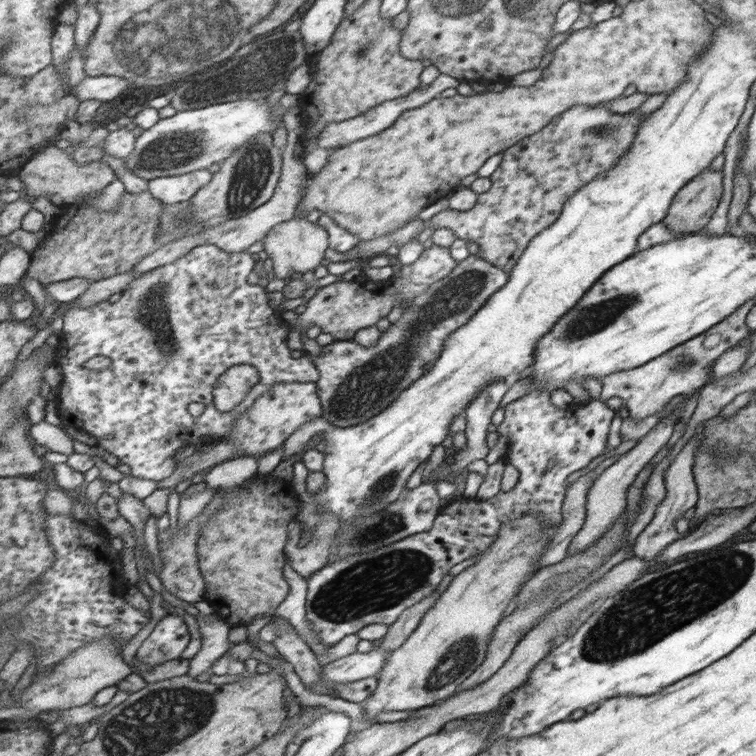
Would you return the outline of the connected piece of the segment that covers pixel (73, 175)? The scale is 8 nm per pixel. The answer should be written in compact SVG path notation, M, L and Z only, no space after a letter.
M47 146L29 160L17 177L23 182L26 196L37 201L39 196L45 195L49 203L58 208L79 202L89 194L103 191L118 178L113 167L101 159L84 165L78 164L78 159L74 162L71 154L65 153L65 150L58 146Z

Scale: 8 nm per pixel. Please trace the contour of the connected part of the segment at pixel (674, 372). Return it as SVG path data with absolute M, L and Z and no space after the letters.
M753 299L743 302L729 317L719 321L705 333L682 342L681 345L677 345L659 357L646 362L645 365L637 366L631 370L620 370L602 377L600 379L601 388L596 390L596 398L607 400L607 398L617 397L621 399L625 404L623 415L631 418L633 422L639 422L647 416L659 414L675 396L681 394L687 397L691 396L696 389L703 387L710 379L710 374L706 371L709 362L747 336L748 328L745 317L753 305Z

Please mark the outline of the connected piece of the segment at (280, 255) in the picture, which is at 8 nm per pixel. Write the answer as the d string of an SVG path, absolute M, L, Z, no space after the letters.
M296 216L273 227L263 244L271 260L274 276L281 279L297 278L305 272L317 270L317 266L327 262L325 252L330 248L330 234L318 221L313 223L306 220L305 217Z

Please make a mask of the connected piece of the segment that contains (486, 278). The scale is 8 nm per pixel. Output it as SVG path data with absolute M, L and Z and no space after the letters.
M469 255L459 261L446 277L435 281L417 297L413 297L409 304L403 305L399 319L380 333L373 346L365 348L354 340L334 340L322 348L322 355L304 353L304 357L313 361L320 372L320 379L317 382L318 394L322 399L323 417L326 421L333 427L347 428L359 425L379 415L381 410L387 409L387 406L399 397L399 392L406 390L413 381L422 376L425 372L423 366L427 362L438 360L448 334L465 325L485 302L506 284L508 277L509 274L499 270L499 267L476 255Z

